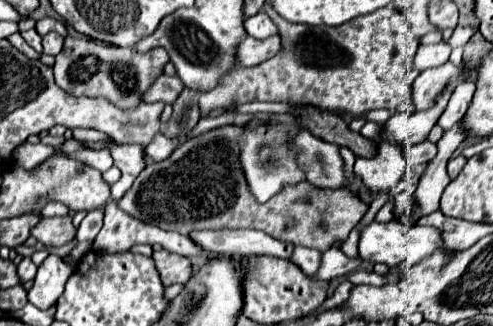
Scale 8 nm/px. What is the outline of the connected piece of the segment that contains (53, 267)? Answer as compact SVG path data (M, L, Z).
M49 255L39 265L35 283L29 289L29 303L33 303L37 309L49 309L51 305L55 305L71 273L73 269L69 267L69 263L65 263L59 255Z

